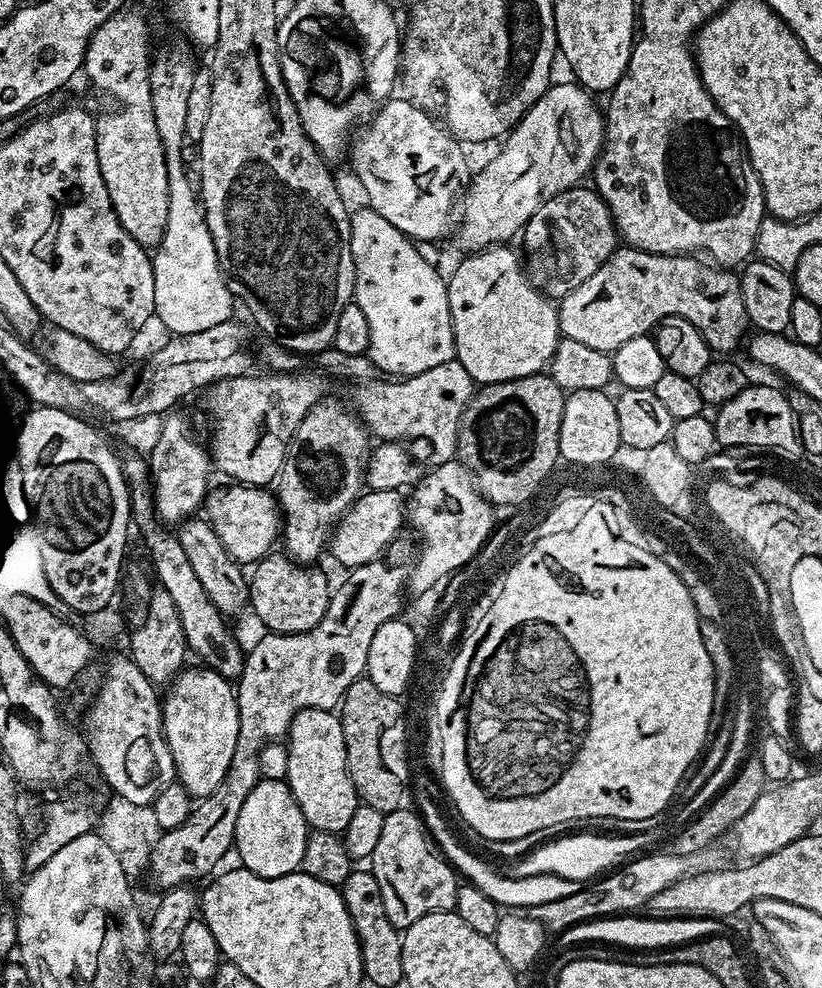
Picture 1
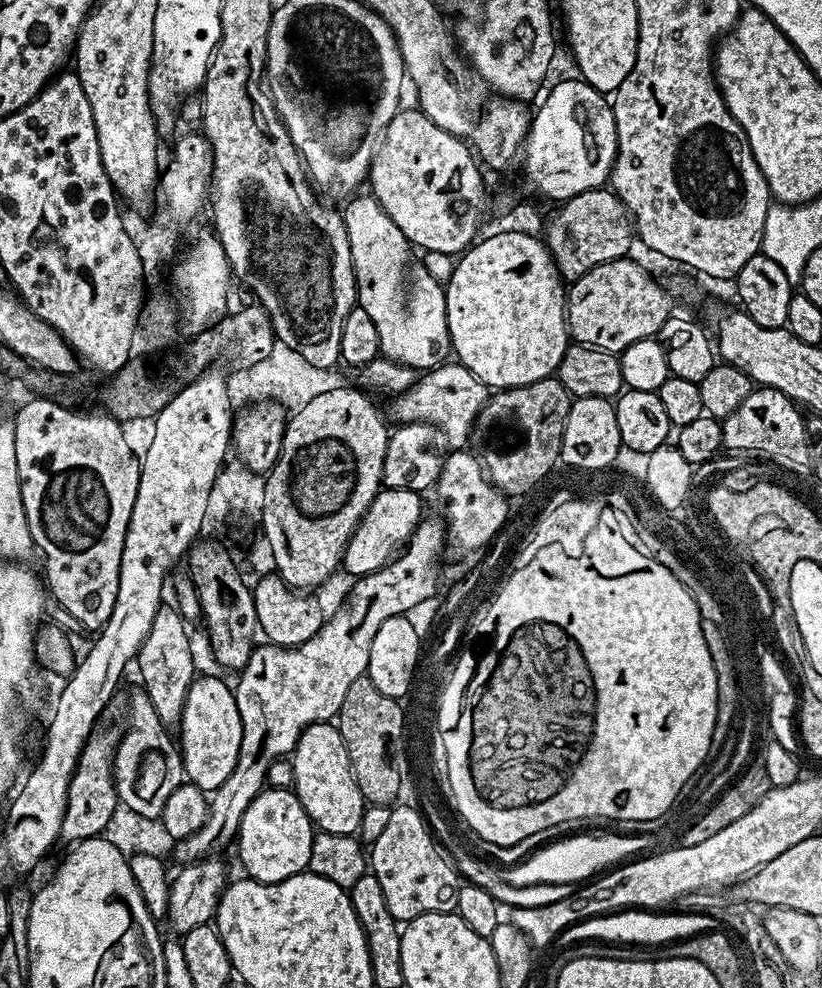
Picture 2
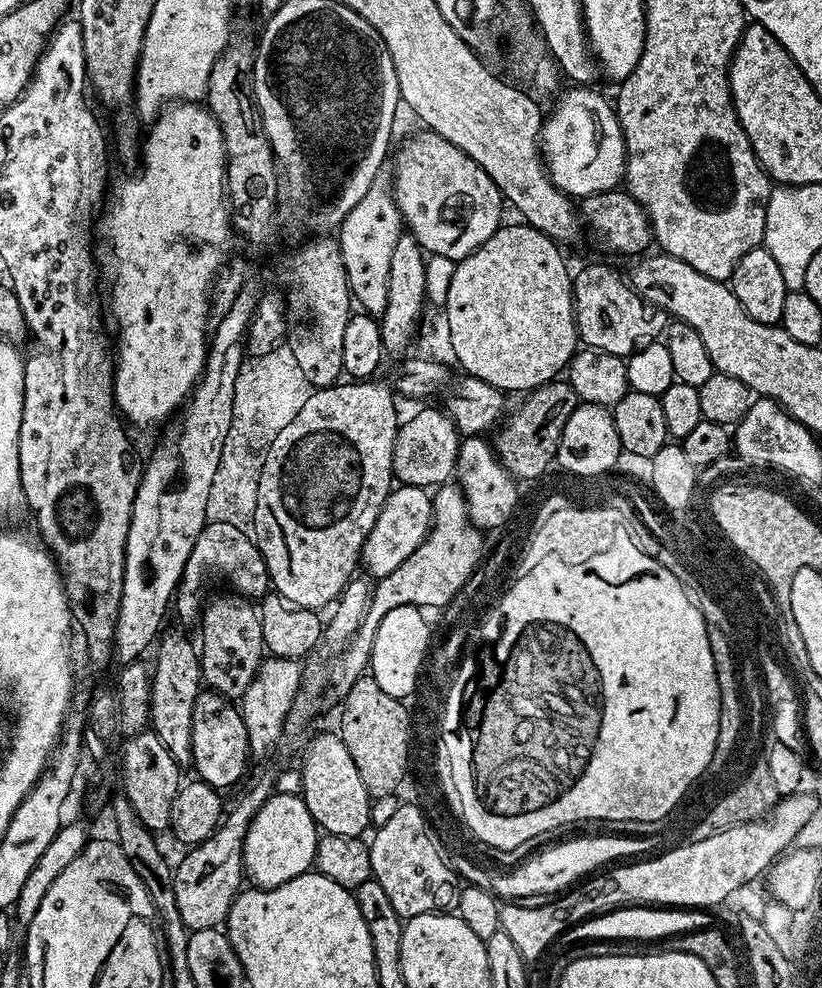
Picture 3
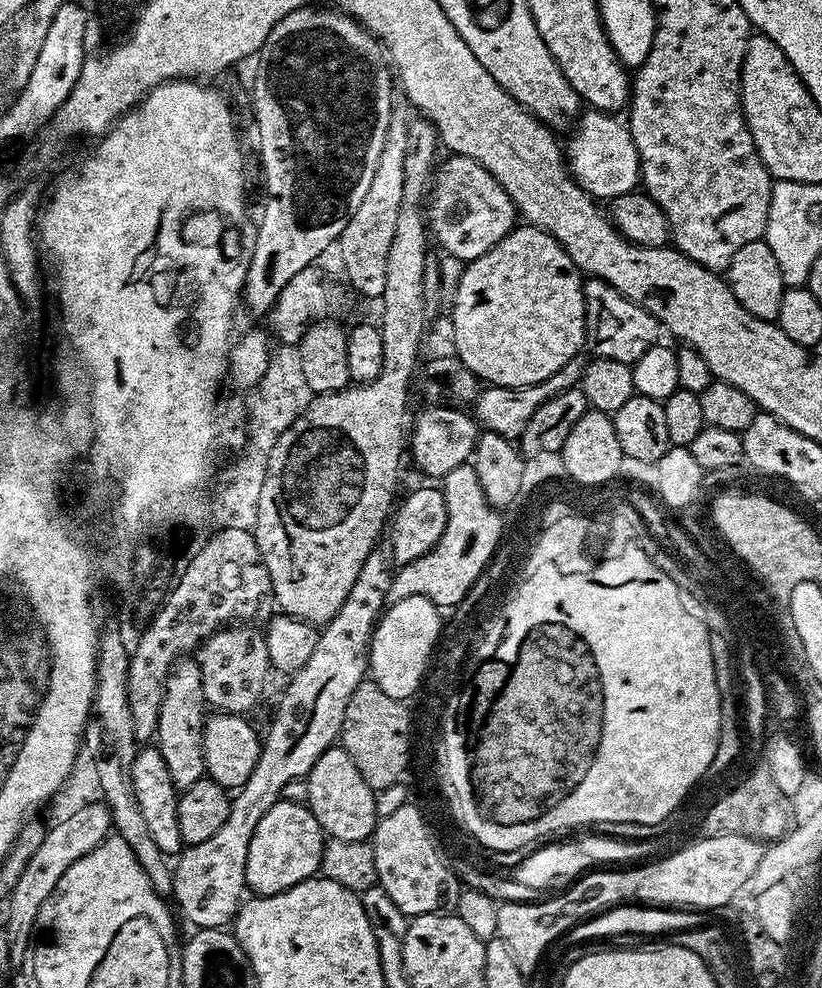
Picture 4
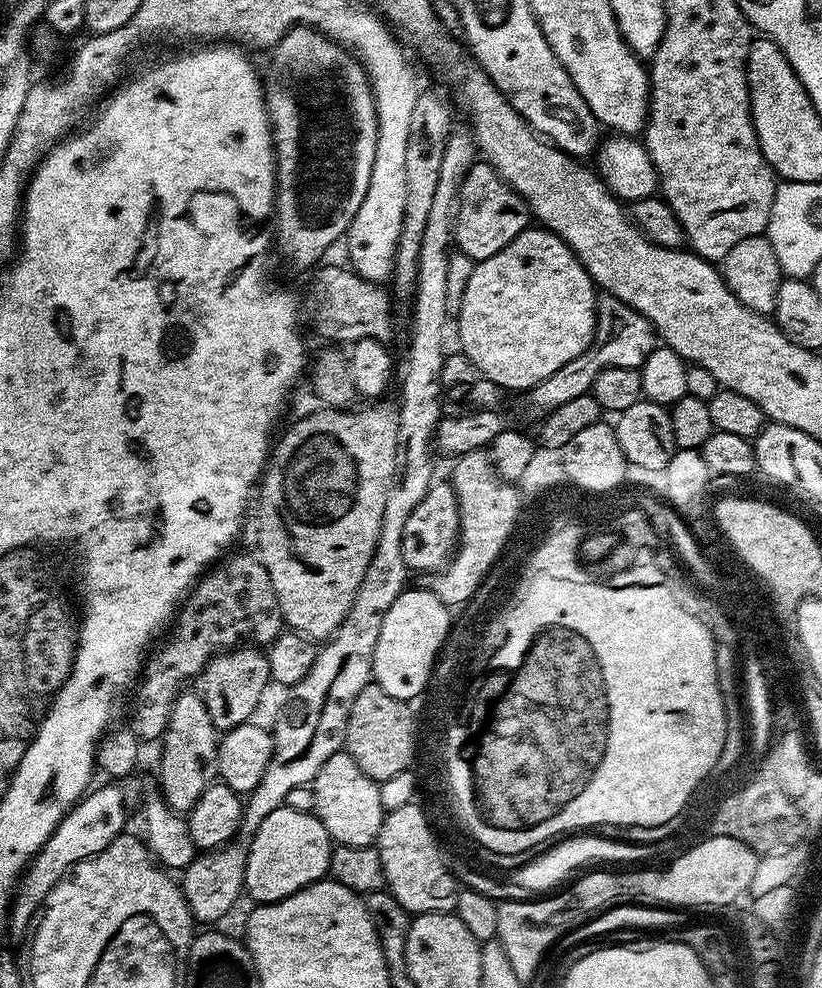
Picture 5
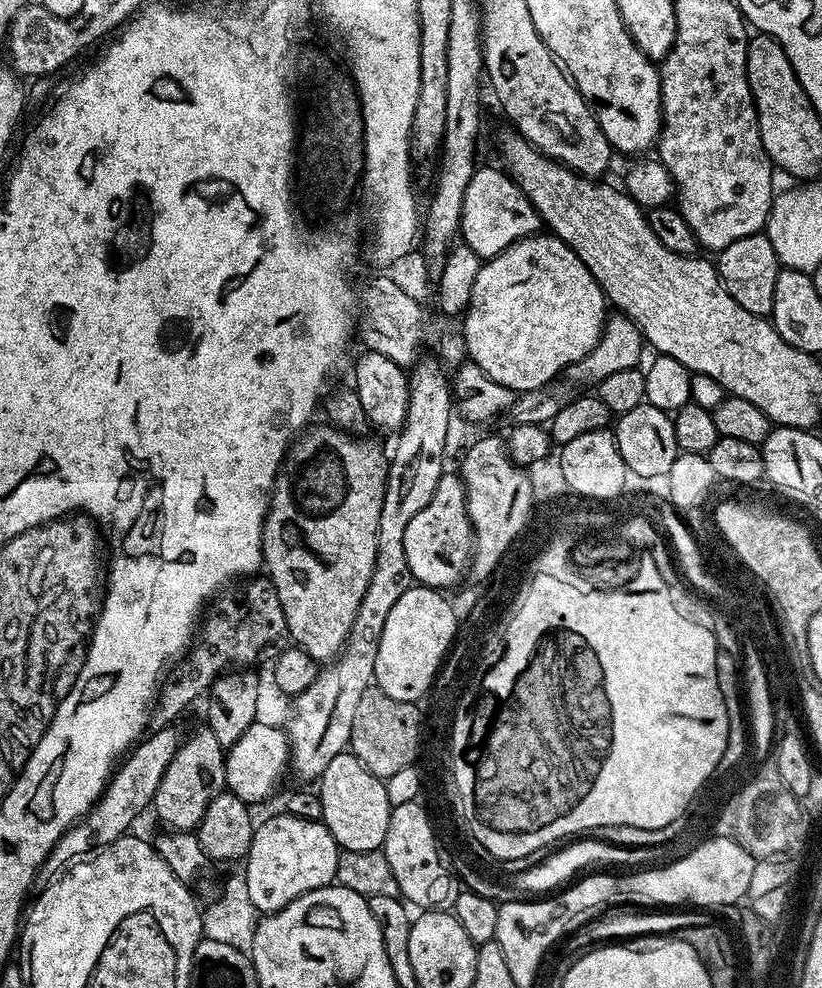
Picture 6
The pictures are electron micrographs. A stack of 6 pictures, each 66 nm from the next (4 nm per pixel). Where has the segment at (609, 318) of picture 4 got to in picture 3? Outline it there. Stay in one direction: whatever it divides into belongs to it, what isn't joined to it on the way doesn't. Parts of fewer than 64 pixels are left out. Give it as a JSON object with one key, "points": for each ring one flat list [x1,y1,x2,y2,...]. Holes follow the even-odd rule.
{"points":[[588,264,575,273,572,282,572,301,576,307,576,331,589,348,606,350,625,358,636,351,641,342,651,341,665,331,666,313,637,294,608,264]]}

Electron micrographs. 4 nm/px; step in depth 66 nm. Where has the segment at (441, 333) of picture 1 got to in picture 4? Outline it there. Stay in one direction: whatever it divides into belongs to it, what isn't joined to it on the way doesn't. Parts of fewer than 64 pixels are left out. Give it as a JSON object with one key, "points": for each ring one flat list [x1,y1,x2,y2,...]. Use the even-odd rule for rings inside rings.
{"points":[[400,118,393,119,366,199,358,205,358,210,354,210,354,218,346,222,346,230,342,230,338,241,340,260,344,263,345,274,348,275,347,283,352,288,356,287,362,295,372,298,379,298,384,289,386,254,390,254,390,241,394,239,394,222,398,222,398,210,403,202,403,159,408,153,408,127,409,125,400,121]]}

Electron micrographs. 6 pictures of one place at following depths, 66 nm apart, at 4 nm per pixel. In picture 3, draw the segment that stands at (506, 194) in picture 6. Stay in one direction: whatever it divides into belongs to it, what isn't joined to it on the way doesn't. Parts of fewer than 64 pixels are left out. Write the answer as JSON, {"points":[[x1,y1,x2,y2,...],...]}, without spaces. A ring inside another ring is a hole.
{"points":[[420,130,413,140,406,141,398,148,394,152,396,165,393,166,392,172,390,171,390,187,396,197,403,223,425,253,462,261,502,227,502,221,505,219,505,198,498,186,494,186,490,174,486,174,486,170,482,170,482,166,478,166,474,158,458,150,458,146,446,142,446,138,442,138,437,132,427,130]]}

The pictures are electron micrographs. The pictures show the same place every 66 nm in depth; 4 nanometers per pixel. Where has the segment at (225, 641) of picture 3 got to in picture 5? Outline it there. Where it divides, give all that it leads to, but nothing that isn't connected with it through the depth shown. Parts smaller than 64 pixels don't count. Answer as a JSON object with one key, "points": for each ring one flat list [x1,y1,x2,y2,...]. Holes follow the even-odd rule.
{"points":[[241,646,226,652,220,652,215,656,200,673,198,677,198,691,206,702,206,710,210,710,210,722,217,730,237,728,249,723,264,696,264,691,270,688,270,677,268,675,268,657,259,647]]}

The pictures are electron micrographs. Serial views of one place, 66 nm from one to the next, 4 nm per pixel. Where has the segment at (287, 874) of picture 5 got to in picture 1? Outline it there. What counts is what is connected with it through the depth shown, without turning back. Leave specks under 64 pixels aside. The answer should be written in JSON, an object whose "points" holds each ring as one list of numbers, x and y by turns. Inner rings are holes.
{"points":[[261,778,254,790,246,794,246,802,242,802,234,852,240,855,239,863,254,874,262,878,278,878,299,869,309,831,308,823,287,783]]}

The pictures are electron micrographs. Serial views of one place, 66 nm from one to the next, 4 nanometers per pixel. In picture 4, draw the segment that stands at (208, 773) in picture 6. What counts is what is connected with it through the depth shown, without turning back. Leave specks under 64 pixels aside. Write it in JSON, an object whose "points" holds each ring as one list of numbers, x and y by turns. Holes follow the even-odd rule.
{"points":[[181,658,172,665,168,681,164,684,162,702,158,710,158,726,154,747,162,754,162,762,170,772,170,778,178,790,194,786,205,779,204,766,204,722,206,705,202,694,202,674,199,663,192,658]]}

